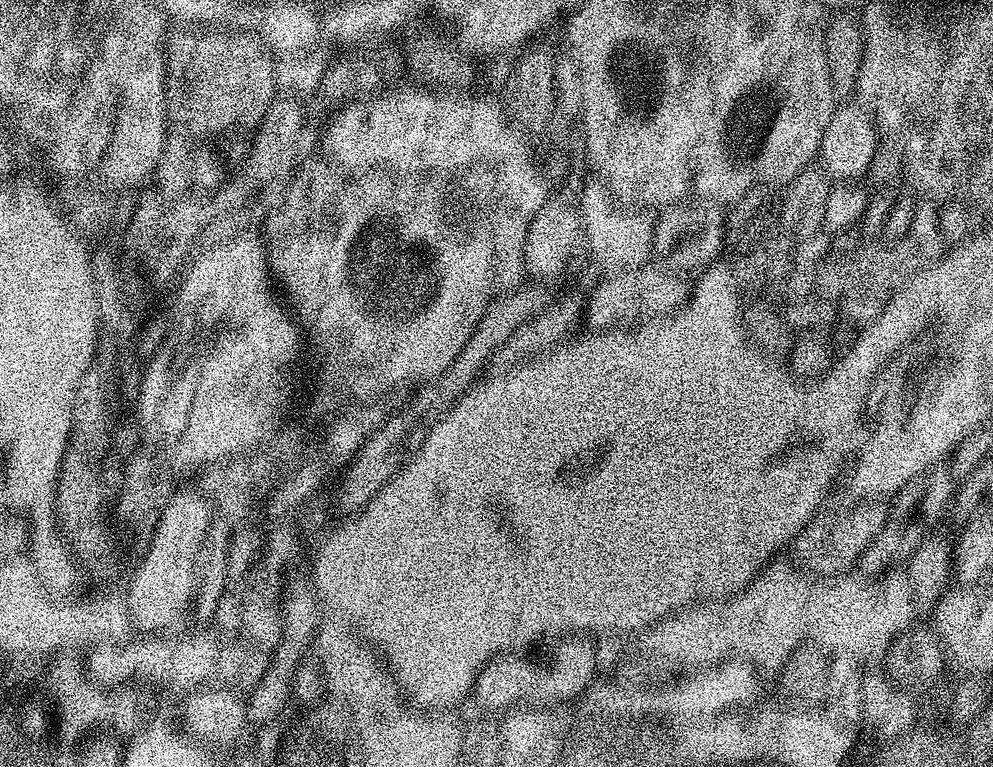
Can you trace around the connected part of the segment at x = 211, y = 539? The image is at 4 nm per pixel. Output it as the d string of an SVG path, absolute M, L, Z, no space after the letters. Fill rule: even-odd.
M177 491L173 495L171 502L166 506L166 510L162 514L162 518L158 522L158 530L154 530L154 538L150 542L150 546L146 550L146 554L139 557L136 573L132 576L132 581L128 584L128 593L126 599L128 601L128 612L132 616L132 623L144 634L176 634L181 630L191 629L193 626L204 626L204 623L211 621L215 614L215 606L221 596L226 592L226 577L228 575L228 541L230 532L227 532L225 521L219 512L212 507L212 501L199 491L180 492Z

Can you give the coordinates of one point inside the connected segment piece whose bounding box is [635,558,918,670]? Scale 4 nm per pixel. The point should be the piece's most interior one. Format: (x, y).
(783, 605)

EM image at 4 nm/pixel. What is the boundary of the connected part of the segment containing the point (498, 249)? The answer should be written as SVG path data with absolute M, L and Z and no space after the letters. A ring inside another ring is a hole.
M324 158L308 160L299 168L300 165L287 181L288 189L282 192L280 205L264 221L262 239L268 252L271 275L279 287L280 284L284 287L283 295L286 300L288 295L287 303L306 333L307 347L308 344L312 347L312 364L316 367L316 385L312 388L313 414L320 416L316 418L324 418L361 402L375 401L372 400L375 396L384 396L403 384L416 386L441 376L454 362L454 358L462 354L462 346L470 342L470 334L474 334L474 326L478 326L478 318L482 318L486 306L490 306L496 296L517 287L525 275L524 243L528 230L525 221L500 199L496 172L484 166L476 166L443 178L424 178L421 184L407 184L404 181L407 179L392 174L345 174Z

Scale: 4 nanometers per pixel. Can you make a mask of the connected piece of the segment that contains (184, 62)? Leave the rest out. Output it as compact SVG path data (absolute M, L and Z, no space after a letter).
M239 30L173 31L166 40L164 107L169 121L189 137L217 136L255 129L278 96L278 64L267 44L258 36Z

